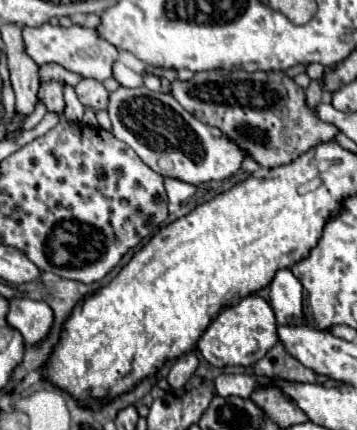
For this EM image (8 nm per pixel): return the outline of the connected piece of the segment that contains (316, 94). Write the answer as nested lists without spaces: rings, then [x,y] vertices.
[[[314,80],[308,88],[306,88],[306,96],[308,96],[308,106],[312,106],[312,104],[316,104],[316,102],[320,102],[322,100],[322,94],[324,94],[324,88],[322,88],[324,84],[322,84],[322,80],[318,82],[318,80]]]

